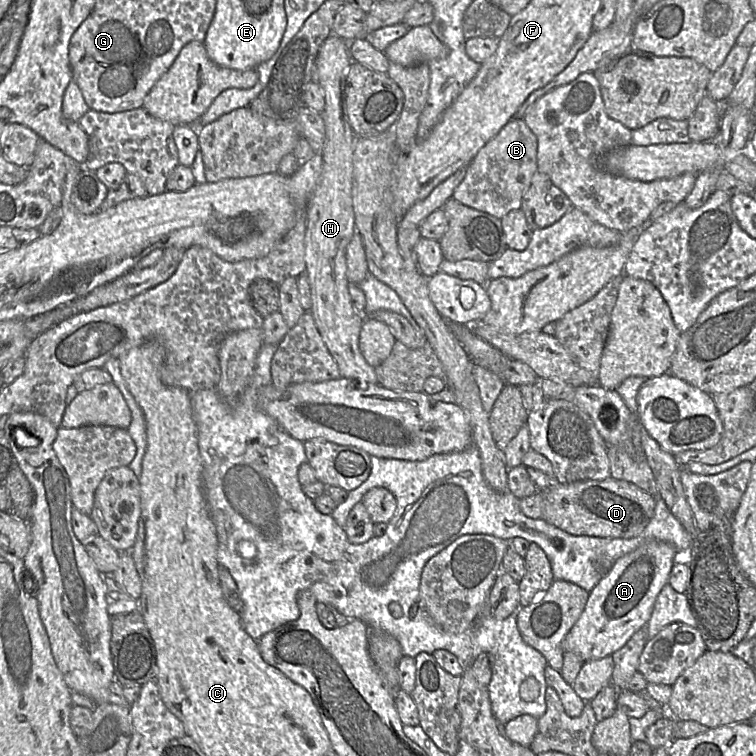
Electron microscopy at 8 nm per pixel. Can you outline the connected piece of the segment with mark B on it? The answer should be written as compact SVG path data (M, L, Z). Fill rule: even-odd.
M513 117L477 152L452 198L501 219L511 210L520 209L523 194L536 172L537 138L523 117Z

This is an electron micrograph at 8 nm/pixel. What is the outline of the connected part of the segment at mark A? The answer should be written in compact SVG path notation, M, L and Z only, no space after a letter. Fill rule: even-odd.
M650 540L634 551L619 558L607 574L589 593L586 606L563 640L564 652L573 652L583 662L611 656L622 648L628 640L641 628L647 626L655 601L662 588L668 584L669 576L675 564L676 549L667 542Z

